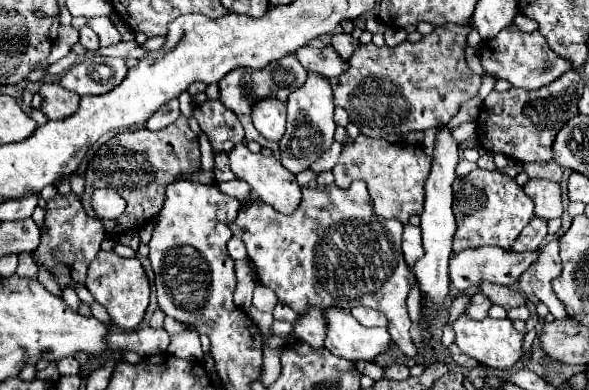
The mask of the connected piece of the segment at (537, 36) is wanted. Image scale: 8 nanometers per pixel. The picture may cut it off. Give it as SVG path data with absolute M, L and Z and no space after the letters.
M507 25L499 31L497 37L481 41L479 45L479 59L485 69L485 75L493 75L497 79L509 81L513 87L519 89L541 89L555 79L559 79L563 73L573 69L573 63L561 55L557 55L545 41L545 37L539 31L523 33L517 25Z

